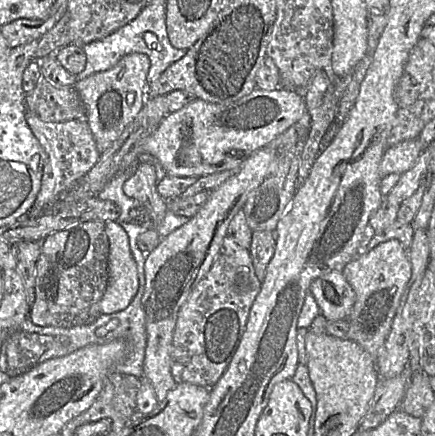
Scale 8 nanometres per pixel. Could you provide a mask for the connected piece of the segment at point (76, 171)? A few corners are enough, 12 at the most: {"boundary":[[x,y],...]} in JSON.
{"boundary":[[86,119],[26,121],[45,151],[27,216],[46,212],[101,154]]}

